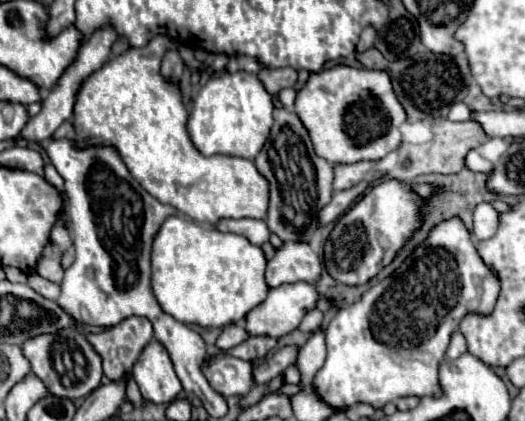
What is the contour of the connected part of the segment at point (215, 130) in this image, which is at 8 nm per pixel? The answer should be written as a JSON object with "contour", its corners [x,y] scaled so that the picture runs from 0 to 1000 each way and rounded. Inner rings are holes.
{"contour":[[[451,169],[398,188],[379,207],[364,235],[356,316],[390,373],[398,368],[448,368],[463,378],[486,378],[512,325],[520,297],[520,240],[486,173]]]}

